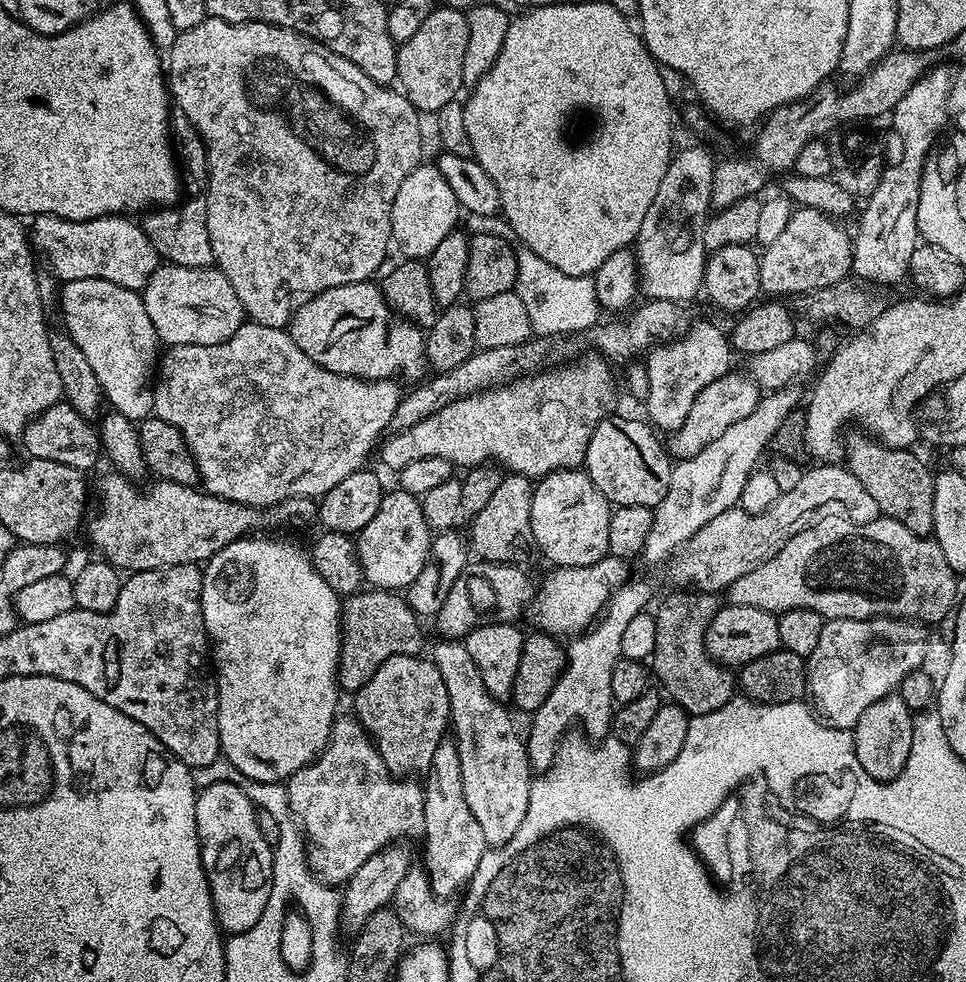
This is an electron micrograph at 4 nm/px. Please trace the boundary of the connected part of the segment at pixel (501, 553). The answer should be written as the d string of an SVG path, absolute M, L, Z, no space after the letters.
M505 475L504 481L494 490L490 502L475 512L470 532L470 548L477 552L480 560L489 560L495 564L519 564L528 566L532 555L538 549L534 538L534 526L530 526L530 502L532 501L533 481L526 476Z

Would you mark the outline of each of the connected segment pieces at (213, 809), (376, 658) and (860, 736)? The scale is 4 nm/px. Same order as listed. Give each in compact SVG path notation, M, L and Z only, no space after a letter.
M230 782L201 788L196 797L200 857L212 891L216 921L228 934L250 930L250 926L262 918L266 902L270 902L274 848L262 836L257 813L252 799Z
M361 590L342 604L342 645L338 684L345 693L354 694L391 656L418 656L425 651L421 617L403 595L392 590Z
M899 693L883 696L878 702L868 706L851 731L855 757L862 770L880 783L888 783L900 776L913 746L914 724L915 717Z

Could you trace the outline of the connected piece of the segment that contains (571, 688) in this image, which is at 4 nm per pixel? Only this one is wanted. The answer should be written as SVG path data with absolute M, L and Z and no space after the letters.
M629 579L608 599L608 604L596 623L567 645L564 673L558 678L554 690L550 690L550 698L546 698L539 710L530 716L532 729L526 732L526 743L533 773L543 774L554 763L556 749L562 737L571 729L568 728L571 724L580 720L581 726L585 728L583 731L596 742L603 741L604 735L609 735L614 711L610 673L614 670L614 662L622 658L622 634L630 623L630 618L645 611L653 603L651 600L652 588L646 581Z

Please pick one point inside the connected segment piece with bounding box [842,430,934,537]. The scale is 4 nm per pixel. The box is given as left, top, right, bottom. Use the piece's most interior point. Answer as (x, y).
(896, 479)

